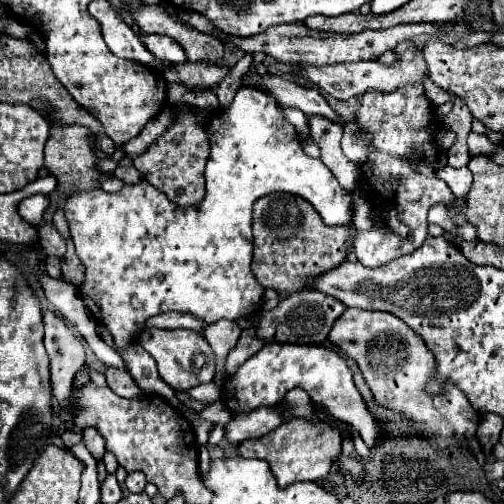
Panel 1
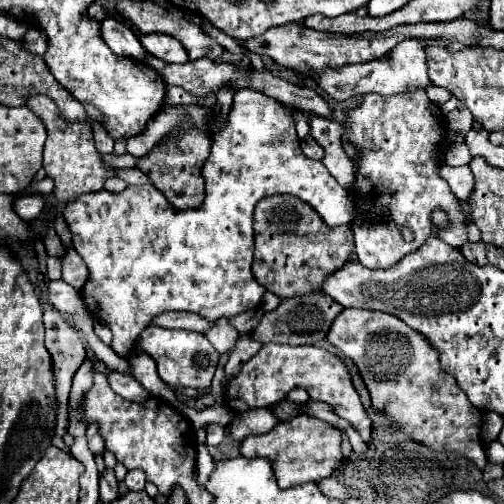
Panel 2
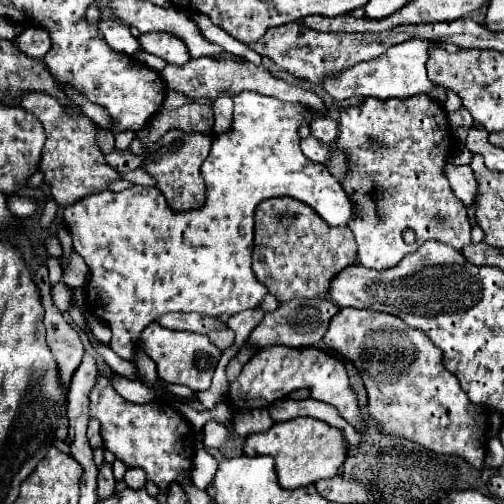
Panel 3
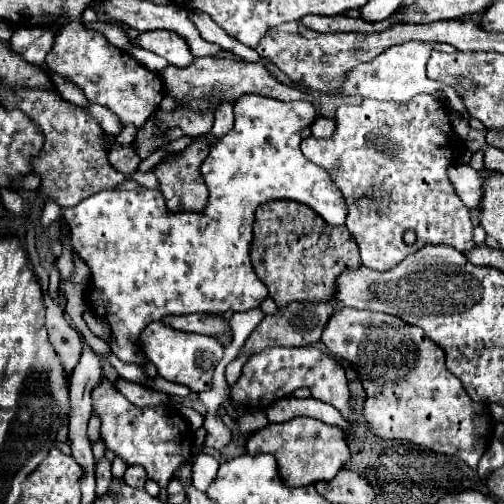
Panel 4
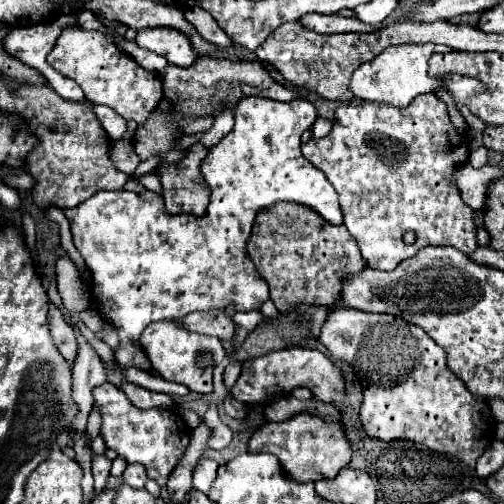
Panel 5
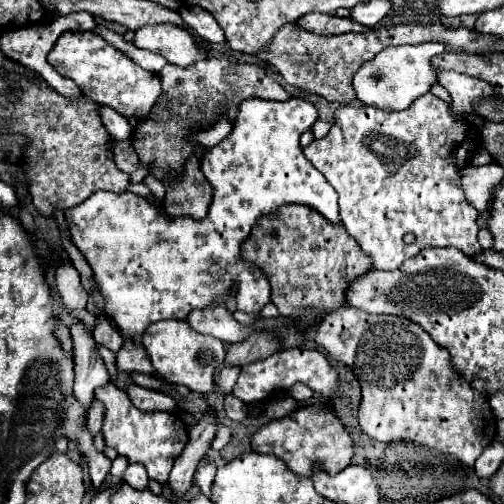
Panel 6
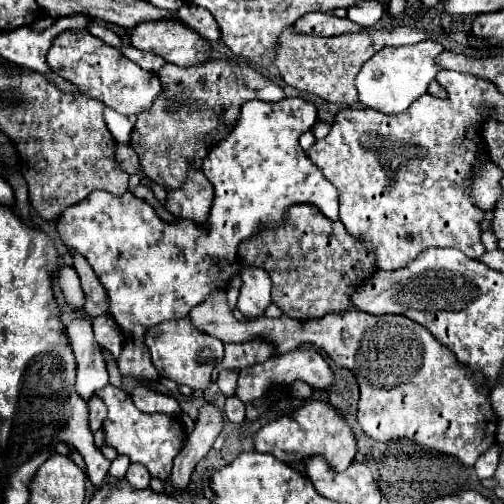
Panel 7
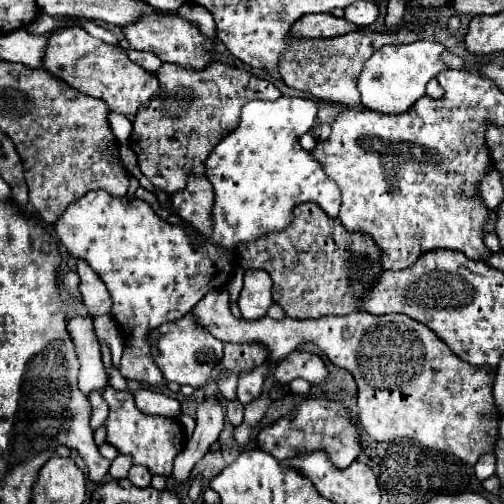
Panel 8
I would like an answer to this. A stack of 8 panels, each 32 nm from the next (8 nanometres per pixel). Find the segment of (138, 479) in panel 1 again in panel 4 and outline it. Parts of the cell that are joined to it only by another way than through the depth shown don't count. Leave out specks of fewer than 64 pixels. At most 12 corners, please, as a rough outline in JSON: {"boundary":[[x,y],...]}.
{"boundary":[[128,466],[124,482],[144,488],[146,472],[140,466]]}

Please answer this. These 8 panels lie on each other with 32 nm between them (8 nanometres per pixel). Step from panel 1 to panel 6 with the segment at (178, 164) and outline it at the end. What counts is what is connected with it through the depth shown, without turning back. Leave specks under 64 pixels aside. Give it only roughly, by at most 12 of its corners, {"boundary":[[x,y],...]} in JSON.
{"boundary":[[198,158],[186,162],[182,180],[166,184],[170,216],[204,220],[212,186]]}

